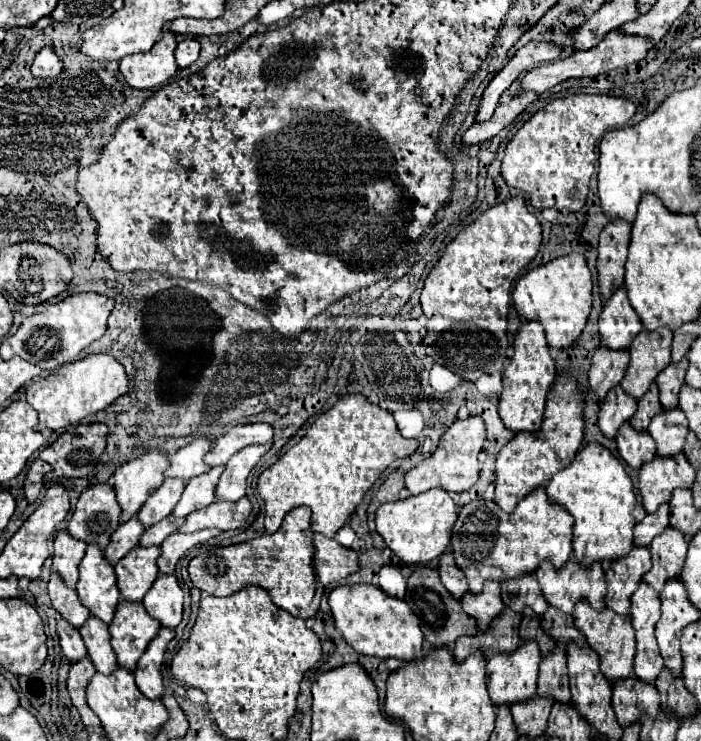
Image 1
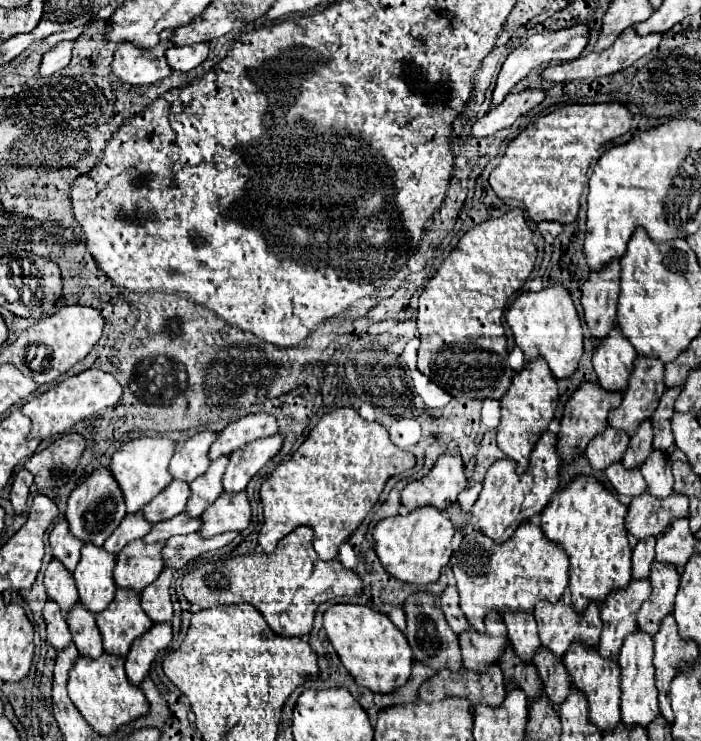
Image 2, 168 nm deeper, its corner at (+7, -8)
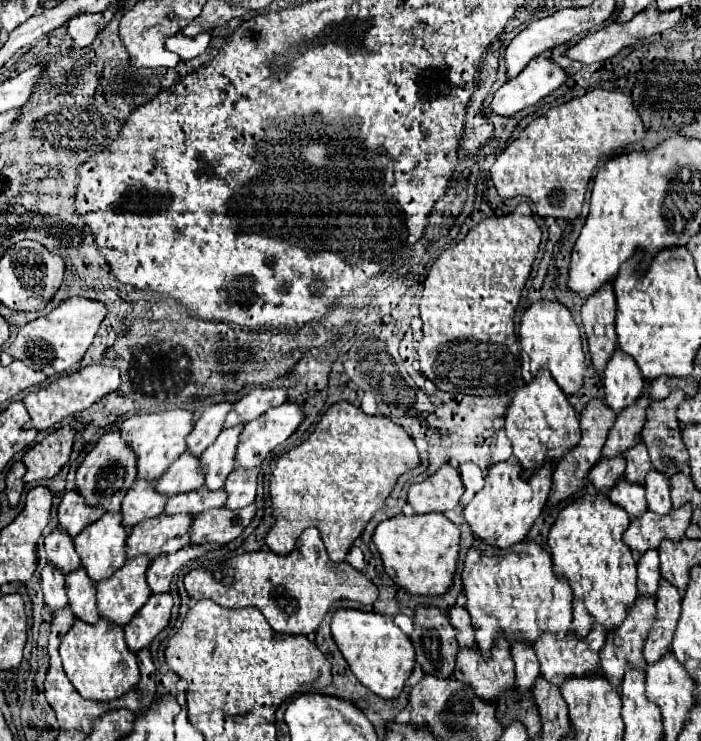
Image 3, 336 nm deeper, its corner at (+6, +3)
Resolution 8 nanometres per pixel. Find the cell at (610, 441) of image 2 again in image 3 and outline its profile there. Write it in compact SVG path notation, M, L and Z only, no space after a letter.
M615 458L615 460L601 460L601 464L597 464L591 472L589 472L589 480L593 482L593 486L597 488L599 494L607 494L609 488L613 488L613 484L617 484L617 480L623 476L625 472L625 458Z

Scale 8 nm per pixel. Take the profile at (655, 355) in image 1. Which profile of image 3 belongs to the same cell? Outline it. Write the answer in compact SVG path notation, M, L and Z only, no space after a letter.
M645 382L645 394L637 400L637 404L625 408L617 416L617 420L615 420L615 424L607 436L607 442L603 446L603 452L601 452L603 458L611 460L619 454L623 456L629 448L633 448L633 444L639 444L641 430L645 424L645 410L651 404L647 392L649 392L649 382Z

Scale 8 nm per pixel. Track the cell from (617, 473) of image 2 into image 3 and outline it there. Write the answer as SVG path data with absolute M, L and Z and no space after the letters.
M623 478L617 482L617 486L607 496L613 504L625 508L625 512L631 518L643 516L647 512L647 500L645 500L645 488L641 484L629 484Z

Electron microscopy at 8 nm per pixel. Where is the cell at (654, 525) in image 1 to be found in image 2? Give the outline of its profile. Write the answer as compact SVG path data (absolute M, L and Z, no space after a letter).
M642 539L632 549L632 577L642 579L650 575L650 563L654 561L654 539Z

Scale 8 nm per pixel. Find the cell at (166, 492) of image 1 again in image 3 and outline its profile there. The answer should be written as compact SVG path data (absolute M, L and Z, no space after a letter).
M189 450L183 452L177 458L177 462L173 462L155 484L157 484L157 492L167 496L175 496L179 492L189 492L199 488L203 484L199 458L193 456Z

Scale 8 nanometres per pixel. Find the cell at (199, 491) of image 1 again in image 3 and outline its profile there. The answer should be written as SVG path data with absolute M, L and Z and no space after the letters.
M237 424L233 428L225 428L219 438L201 454L201 464L205 466L205 486L209 490L217 490L225 484L229 472L233 472L235 464L235 452L239 444L243 424Z

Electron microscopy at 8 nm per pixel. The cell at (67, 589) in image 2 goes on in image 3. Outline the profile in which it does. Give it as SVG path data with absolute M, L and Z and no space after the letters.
M55 528L45 538L45 550L47 550L49 560L57 568L61 568L63 574L73 572L77 566L81 566L81 558L77 556L77 550L73 548L73 538L61 528Z

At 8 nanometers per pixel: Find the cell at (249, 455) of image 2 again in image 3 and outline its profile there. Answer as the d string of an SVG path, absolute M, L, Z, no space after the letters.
M287 400L277 408L269 408L269 412L245 424L235 464L241 468L259 466L275 446L283 444L299 428L303 420L305 412L293 400Z

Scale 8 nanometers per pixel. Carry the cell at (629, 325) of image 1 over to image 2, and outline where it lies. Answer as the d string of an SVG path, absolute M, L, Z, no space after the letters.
M618 325L612 327L612 335L608 335L608 339L602 339L592 355L598 383L604 389L612 389L612 391L622 389L624 391L630 371L632 371L634 357L636 357L636 351L634 351L632 343L628 343L628 339L624 339L624 335L620 335Z

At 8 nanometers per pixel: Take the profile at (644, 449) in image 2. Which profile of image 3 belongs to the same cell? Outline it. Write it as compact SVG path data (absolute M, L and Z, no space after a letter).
M639 442L637 446L633 446L627 454L627 470L625 470L625 480L629 480L631 484L645 484L645 476L651 470L651 460L647 454L647 448L643 442Z

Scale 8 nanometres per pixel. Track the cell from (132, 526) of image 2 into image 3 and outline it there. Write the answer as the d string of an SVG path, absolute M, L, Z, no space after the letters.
M135 480L133 488L129 488L123 500L123 524L131 528L141 520L159 516L165 508L167 498L169 496L161 496L157 492L155 482L149 484L149 480Z

